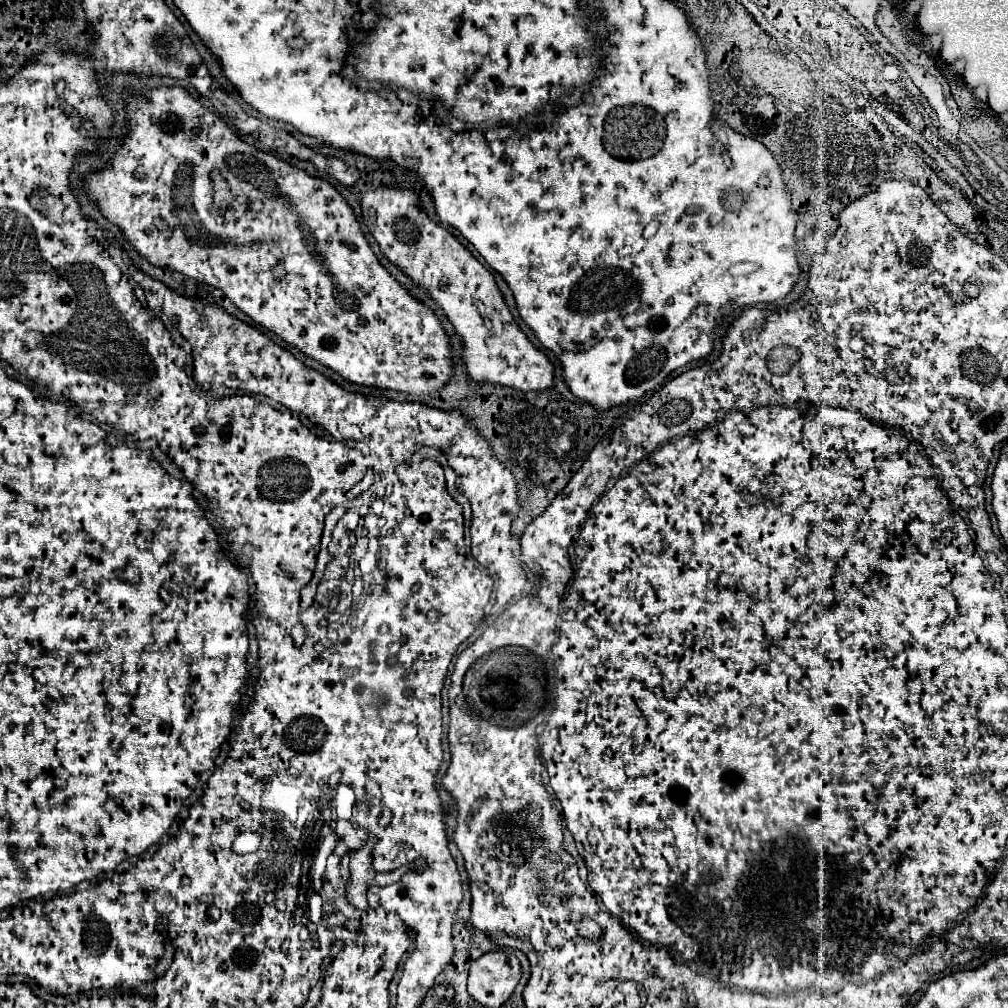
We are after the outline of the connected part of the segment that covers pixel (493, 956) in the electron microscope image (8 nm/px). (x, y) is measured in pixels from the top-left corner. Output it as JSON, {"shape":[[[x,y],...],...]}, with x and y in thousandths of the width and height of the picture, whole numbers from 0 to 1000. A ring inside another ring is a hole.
{"shape":[[[489,943],[477,947],[465,961],[463,983],[479,999],[497,999],[517,971],[515,951],[507,945]]]}

